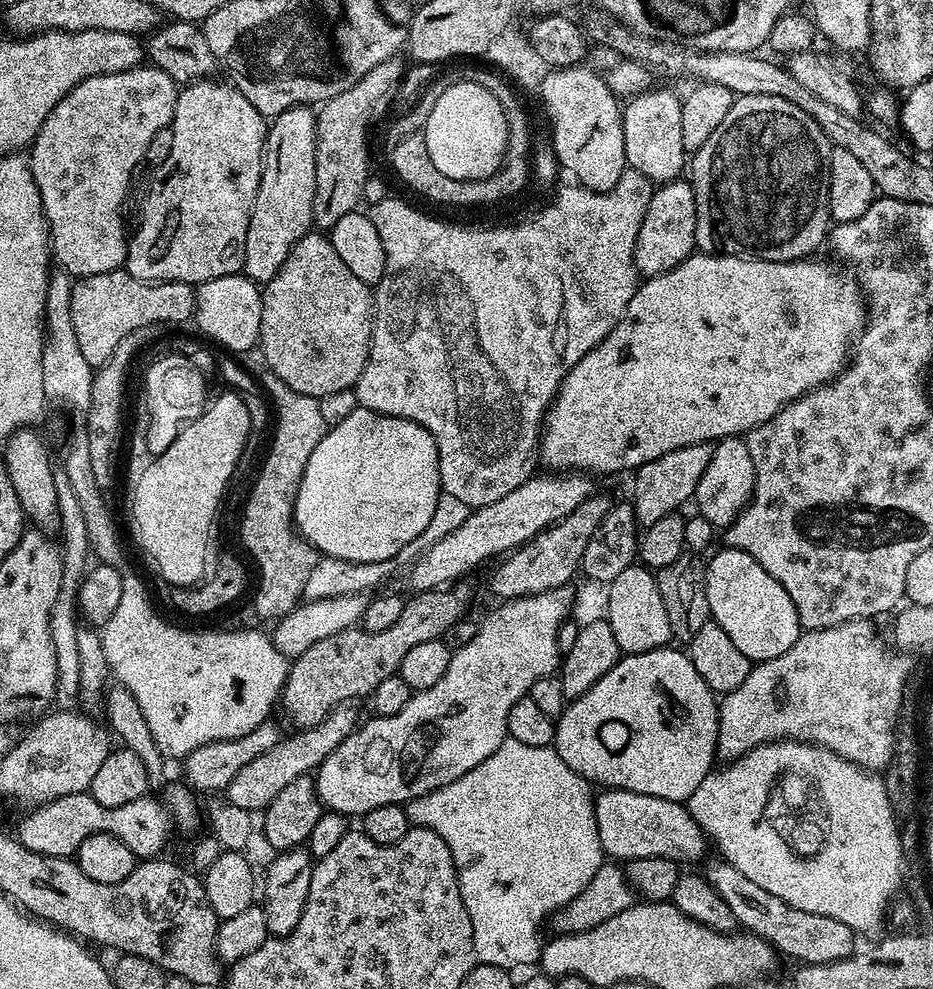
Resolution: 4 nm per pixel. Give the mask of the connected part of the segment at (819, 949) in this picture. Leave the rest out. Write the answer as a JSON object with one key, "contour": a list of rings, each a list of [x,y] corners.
{"contour":[[[722,858],[709,859],[702,869],[702,875],[708,881],[708,885],[718,892],[719,897],[730,906],[737,925],[744,924],[749,933],[760,936],[767,944],[771,944],[777,953],[789,956],[792,960],[800,960],[801,965],[805,964],[833,964],[836,960],[846,960],[853,955],[852,936],[854,929],[838,922],[829,916],[820,914],[806,914],[806,910],[798,910],[782,898],[774,898],[762,886],[750,882],[734,866],[730,866]]]}

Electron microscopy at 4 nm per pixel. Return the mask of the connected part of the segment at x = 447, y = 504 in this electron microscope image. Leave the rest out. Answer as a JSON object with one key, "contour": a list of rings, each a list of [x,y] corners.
{"contour":[[[443,491],[437,505],[434,508],[434,515],[430,518],[429,525],[422,530],[413,542],[408,542],[402,546],[401,550],[392,559],[383,559],[382,562],[354,563],[349,560],[336,559],[333,556],[319,557],[314,568],[310,572],[309,581],[306,582],[304,597],[309,600],[322,600],[332,597],[344,597],[346,594],[371,593],[376,587],[390,579],[396,572],[405,571],[410,568],[423,552],[425,552],[439,538],[444,538],[446,534],[456,530],[458,526],[469,517],[471,508],[466,506],[466,502],[459,501],[449,492]]]}

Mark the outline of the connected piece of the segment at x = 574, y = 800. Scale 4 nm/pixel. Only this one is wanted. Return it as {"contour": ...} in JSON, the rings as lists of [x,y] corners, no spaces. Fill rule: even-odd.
{"contour":[[[511,738],[504,740],[486,762],[478,762],[474,770],[462,774],[454,782],[434,790],[430,794],[420,796],[416,800],[408,801],[406,805],[409,821],[417,828],[429,828],[442,838],[450,846],[450,854],[454,858],[454,866],[458,874],[458,886],[462,894],[462,902],[466,906],[466,914],[470,914],[470,926],[474,930],[474,954],[481,964],[498,966],[509,970],[516,970],[519,964],[535,965],[540,958],[542,939],[540,940],[540,927],[545,927],[546,921],[555,916],[560,909],[567,906],[574,898],[590,886],[590,878],[598,874],[598,870],[606,863],[606,857],[602,850],[602,842],[598,838],[598,822],[596,821],[596,806],[594,803],[594,792],[587,780],[581,778],[556,752],[555,747],[549,746],[525,746]]]}

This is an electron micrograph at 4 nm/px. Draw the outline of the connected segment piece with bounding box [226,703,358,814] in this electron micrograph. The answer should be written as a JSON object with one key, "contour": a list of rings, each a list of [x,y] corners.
{"contour":[[[351,703],[340,704],[334,710],[330,710],[326,718],[318,722],[318,726],[293,731],[293,736],[285,735],[272,750],[248,762],[229,782],[226,789],[227,803],[242,806],[242,810],[253,814],[259,813],[267,808],[270,802],[274,802],[279,792],[285,786],[290,786],[294,778],[315,773],[320,763],[330,758],[330,754],[334,754],[334,750],[338,750],[338,746],[346,742],[348,735],[356,731],[358,719],[356,720],[356,712],[352,708],[355,707]]]}

